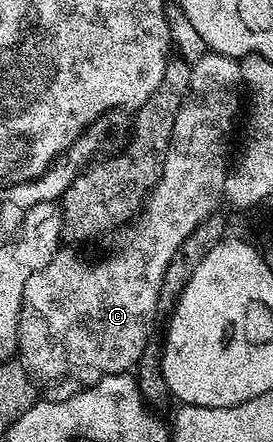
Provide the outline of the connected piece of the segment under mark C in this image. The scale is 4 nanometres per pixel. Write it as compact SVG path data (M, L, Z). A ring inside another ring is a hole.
M213 51L203 52L203 57L196 60L190 66L190 90L187 91L186 97L182 100L180 111L176 115L176 123L172 123L172 139L164 159L164 171L156 183L156 187L148 196L146 204L142 206L142 212L138 214L136 223L131 224L125 230L126 238L122 241L122 246L115 253L110 253L107 257L102 257L99 261L85 261L78 253L66 249L70 247L59 248L58 253L46 267L36 271L34 275L28 278L28 283L24 286L22 309L19 311L19 339L18 350L21 364L30 370L35 378L47 377L50 381L58 381L61 377L75 377L78 383L93 383L111 377L117 373L130 373L137 366L142 357L144 347L152 339L150 328L154 325L154 317L159 316L158 300L160 299L160 283L164 283L164 271L168 271L168 262L171 261L172 255L176 255L176 247L196 231L196 227L202 220L209 217L211 213L219 208L218 201L223 200L222 188L224 179L228 172L226 165L226 156L230 153L230 132L234 129L234 120L238 117L238 100L243 100L244 86L242 83L242 66L233 57L225 57Z

